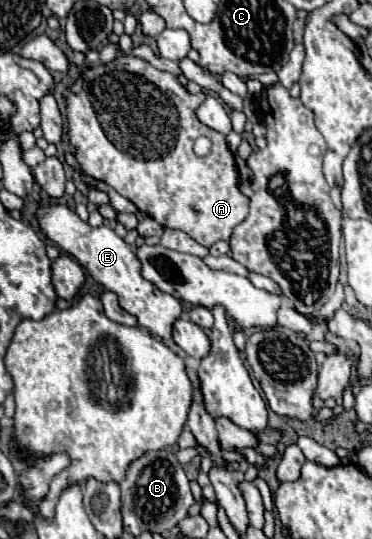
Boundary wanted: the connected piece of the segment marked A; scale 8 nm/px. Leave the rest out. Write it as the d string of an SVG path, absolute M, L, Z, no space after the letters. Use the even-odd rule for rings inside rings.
M119 56L119 58L115 58L113 62L109 62L109 64L105 66L105 74L101 74L99 78L89 80L89 78L87 78L87 72L83 72L83 74L73 82L73 86L69 88L69 94L67 94L67 136L69 136L69 144L71 144L71 148L73 148L73 154L75 154L77 162L79 162L79 168L81 168L87 176L109 184L109 186L111 186L113 190L117 190L121 196L129 198L129 200L139 208L139 212L151 216L151 218L153 218L155 222L159 222L163 228L183 230L183 232L189 234L193 240L197 240L201 246L207 246L207 248L209 248L209 246L215 244L217 240L229 240L233 228L235 228L239 222L245 220L245 216L247 216L247 212L249 212L249 198L243 196L243 194L239 192L237 166L235 166L235 158L233 158L231 150L227 148L225 134L211 130L209 126L205 126L205 124L199 122L199 118L197 118L197 106L201 106L201 104L205 102L205 98L207 98L207 96L205 96L203 92L199 92L199 94L189 94L189 92L175 80L173 74L161 72L161 70L153 68L149 62L145 62L145 60L141 60L141 58L135 58L135 56ZM199 136L207 136L207 138L211 138L211 142L213 142L211 154L207 154L207 156L203 156L203 158L195 156L195 152L193 152L193 142L195 142L195 138L199 138Z

